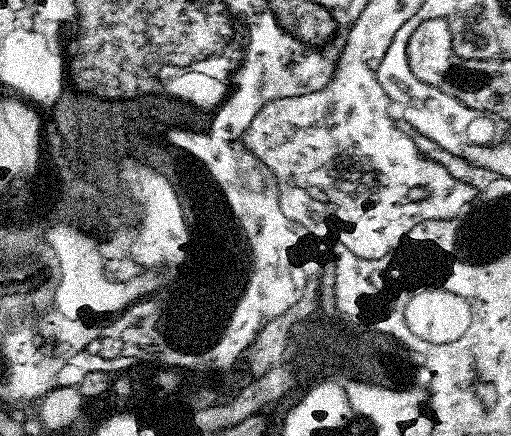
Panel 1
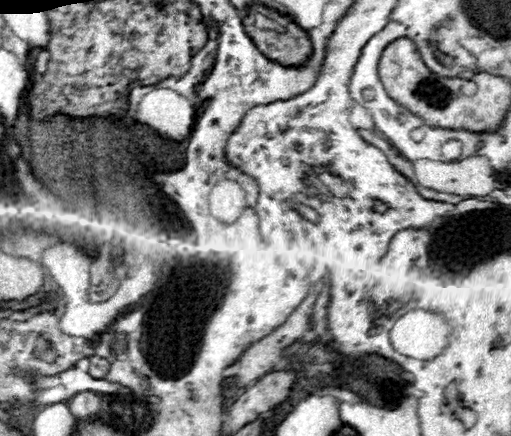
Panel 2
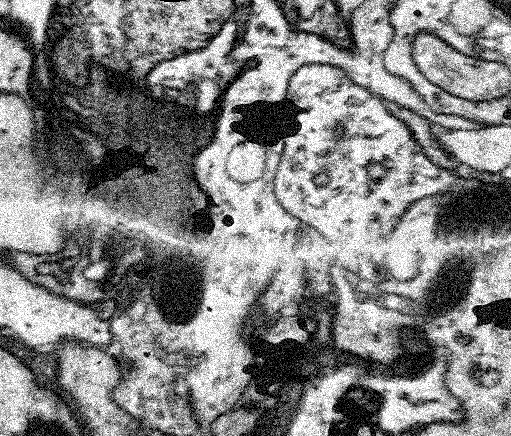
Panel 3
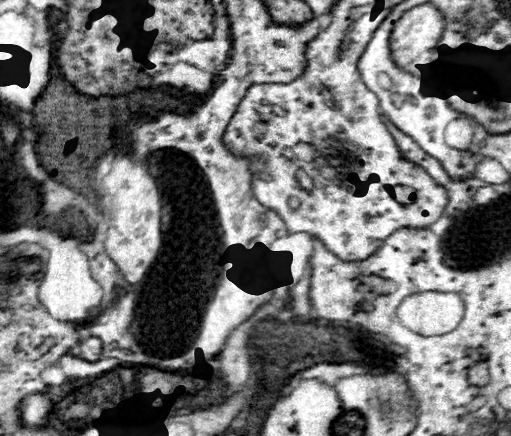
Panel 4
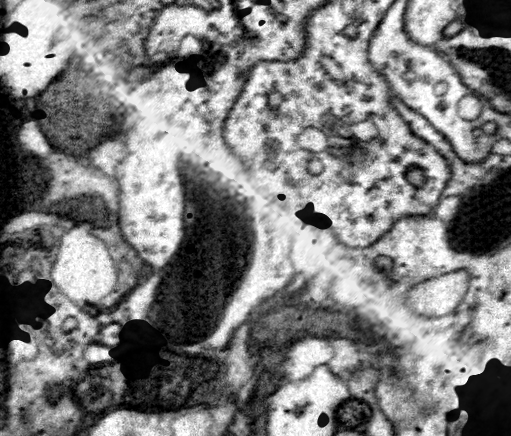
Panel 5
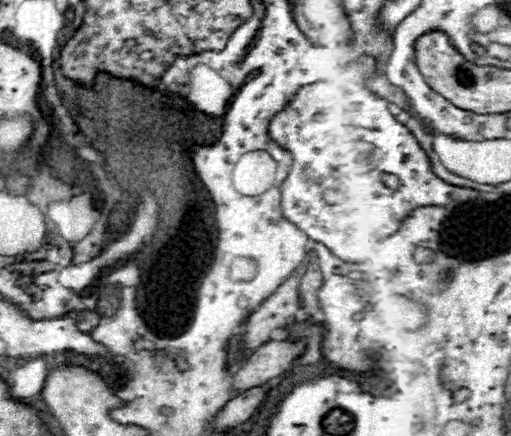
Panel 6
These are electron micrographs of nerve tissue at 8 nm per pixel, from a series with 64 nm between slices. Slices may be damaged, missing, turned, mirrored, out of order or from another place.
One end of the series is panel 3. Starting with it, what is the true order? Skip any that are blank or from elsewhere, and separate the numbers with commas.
3, 6, 2, 1, 4, 5

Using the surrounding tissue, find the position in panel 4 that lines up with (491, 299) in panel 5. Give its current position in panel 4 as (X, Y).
(492, 315)

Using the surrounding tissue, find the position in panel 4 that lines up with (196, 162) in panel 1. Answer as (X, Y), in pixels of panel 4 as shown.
(184, 161)

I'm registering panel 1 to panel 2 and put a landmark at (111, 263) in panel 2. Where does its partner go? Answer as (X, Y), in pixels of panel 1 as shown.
(128, 242)

